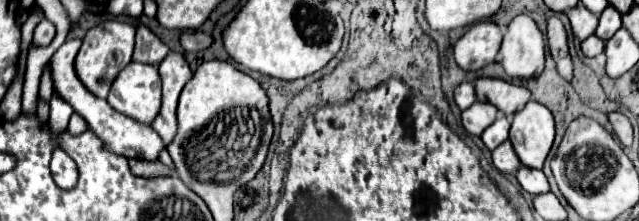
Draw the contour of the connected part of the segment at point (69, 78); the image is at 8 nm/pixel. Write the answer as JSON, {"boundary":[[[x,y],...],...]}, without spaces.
{"boundary":[[[67,40],[53,56],[49,62],[51,68],[51,80],[53,80],[53,90],[67,102],[73,106],[73,110],[87,122],[87,128],[103,142],[103,148],[119,154],[123,158],[137,158],[137,160],[147,160],[147,162],[155,162],[159,158],[159,152],[165,148],[159,134],[155,134],[155,130],[151,126],[143,126],[139,122],[135,122],[133,118],[127,118],[123,114],[119,114],[117,110],[113,110],[107,100],[95,98],[77,78],[75,78],[75,68],[73,68],[73,60],[75,54],[79,52],[81,42],[75,40]]]}

